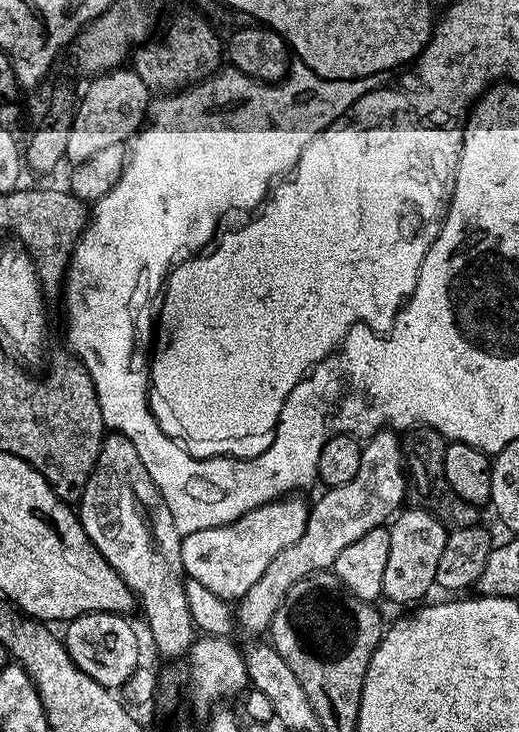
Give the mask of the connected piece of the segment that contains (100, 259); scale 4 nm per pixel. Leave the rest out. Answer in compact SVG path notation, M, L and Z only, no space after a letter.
M296 62L288 69L287 76L279 82L261 82L251 76L242 74L237 68L231 66L217 71L200 81L199 84L191 85L179 92L161 95L151 101L146 113L146 123L140 131L127 141L126 159L124 161L124 172L118 178L118 182L102 199L91 205L88 226L76 242L76 248L72 251L72 261L68 264L68 273L64 275L62 285L62 297L64 296L64 320L68 323L68 344L73 356L80 360L83 356L134 356L134 340L130 334L130 310L132 299L140 288L140 279L144 279L144 288L148 292L159 293L162 285L168 279L168 273L172 271L177 263L179 254L183 248L192 248L196 244L196 228L204 224L200 216L183 216L176 212L176 208L252 208L259 209L260 205L268 198L270 189L281 178L287 177L302 158L302 150L310 146L310 142L318 133L325 132L332 123L347 116L348 112L367 92L374 91L379 87L380 80L377 75L363 76L357 80L327 80L314 70L310 70L305 64Z

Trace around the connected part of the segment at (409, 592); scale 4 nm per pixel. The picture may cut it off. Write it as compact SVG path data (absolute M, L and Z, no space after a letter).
M405 507L388 528L390 555L386 558L386 570L382 573L382 596L385 601L393 600L396 604L415 605L425 599L423 596L428 591L436 588L438 562L442 559L442 550L449 533L444 523L427 508L411 507Z

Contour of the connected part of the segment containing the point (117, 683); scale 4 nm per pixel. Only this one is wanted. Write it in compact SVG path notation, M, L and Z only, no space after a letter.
M86 612L71 621L67 625L68 633L62 636L70 658L74 658L77 666L86 670L94 682L113 690L123 689L126 678L130 678L141 663L136 632L124 620L127 619L123 615L114 612Z

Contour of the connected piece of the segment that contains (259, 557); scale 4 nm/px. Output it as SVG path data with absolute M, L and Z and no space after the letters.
M289 494L279 500L258 506L250 510L250 514L242 514L234 522L226 526L210 526L210 530L194 530L194 534L186 534L182 537L182 566L185 577L194 582L202 582L202 586L207 586L213 594L218 594L218 598L229 602L239 601L240 597L262 578L262 573L266 571L266 566L282 554L286 546L294 546L298 538L302 538L302 530L306 530L306 522L310 511L309 501L303 500L303 495Z

